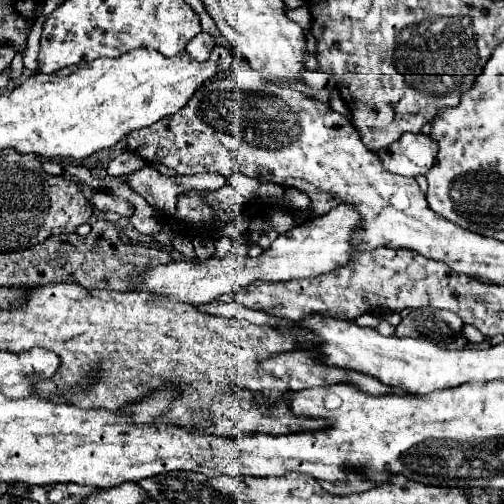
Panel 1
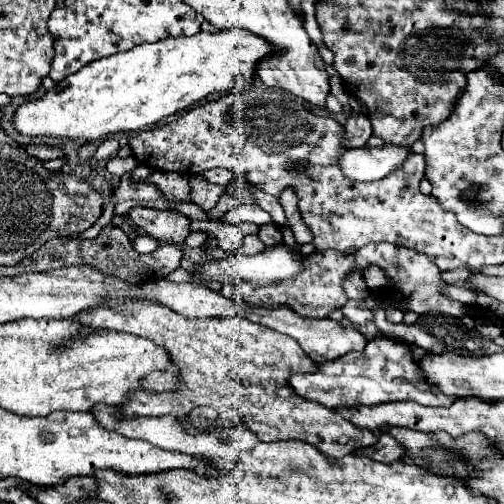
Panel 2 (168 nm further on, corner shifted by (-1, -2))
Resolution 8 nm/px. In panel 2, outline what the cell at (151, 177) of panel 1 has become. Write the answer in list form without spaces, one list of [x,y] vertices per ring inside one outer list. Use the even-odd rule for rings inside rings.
[[[209,169],[201,177],[205,181],[209,181],[209,183],[217,183],[217,185],[227,185],[227,183],[231,183],[235,179],[235,175],[231,171],[227,171],[227,169]]]

